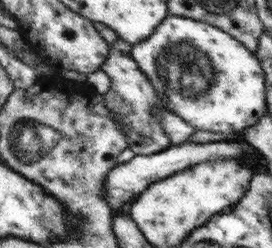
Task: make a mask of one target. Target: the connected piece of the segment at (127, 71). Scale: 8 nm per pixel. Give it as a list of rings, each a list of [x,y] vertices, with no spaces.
[[[118,39],[113,43],[108,59],[101,64],[101,69],[111,80],[109,91],[103,95],[106,107],[119,114],[119,121],[127,132],[128,148],[136,155],[148,156],[164,151],[173,144],[155,113],[156,109],[166,109],[162,105],[162,98],[157,95],[156,88],[150,84],[144,70],[134,60],[132,50],[133,45],[125,40]]]

